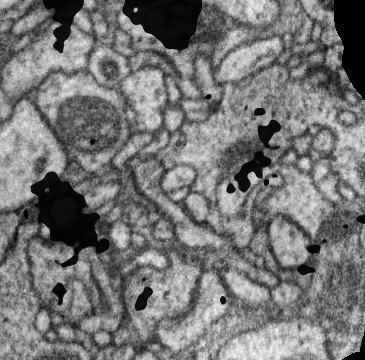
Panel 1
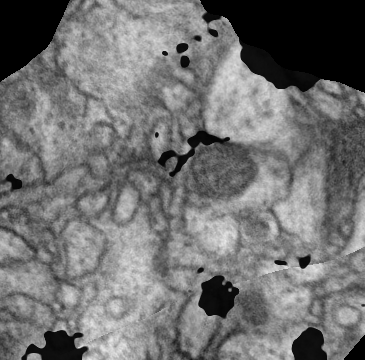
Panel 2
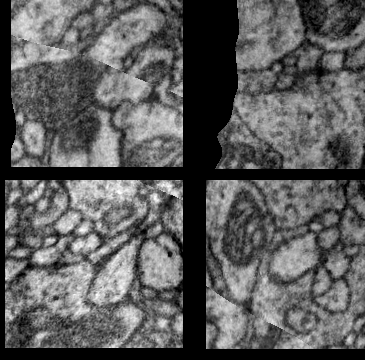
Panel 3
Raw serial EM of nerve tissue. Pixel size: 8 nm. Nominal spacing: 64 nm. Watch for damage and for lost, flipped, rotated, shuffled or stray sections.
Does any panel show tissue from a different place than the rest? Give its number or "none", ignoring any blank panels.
none

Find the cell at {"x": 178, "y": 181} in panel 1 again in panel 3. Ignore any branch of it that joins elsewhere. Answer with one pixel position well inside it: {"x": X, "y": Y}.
{"x": 67, "y": 223}

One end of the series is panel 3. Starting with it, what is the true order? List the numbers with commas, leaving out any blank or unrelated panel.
3, 2, 1

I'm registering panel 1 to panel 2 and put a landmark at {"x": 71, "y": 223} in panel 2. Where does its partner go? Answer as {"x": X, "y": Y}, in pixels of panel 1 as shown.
{"x": 226, "y": 204}

